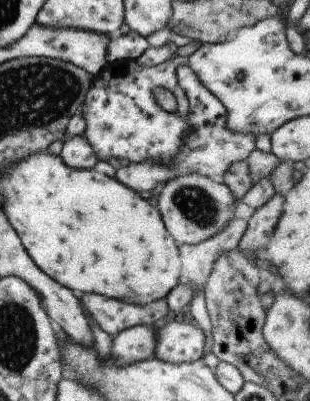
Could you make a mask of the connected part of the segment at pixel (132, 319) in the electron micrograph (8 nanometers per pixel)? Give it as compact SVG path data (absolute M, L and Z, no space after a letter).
M79 294L84 310L96 320L96 324L114 338L123 330L148 325L162 320L169 314L167 298L160 298L146 306L130 304L124 300L112 300L100 294Z

